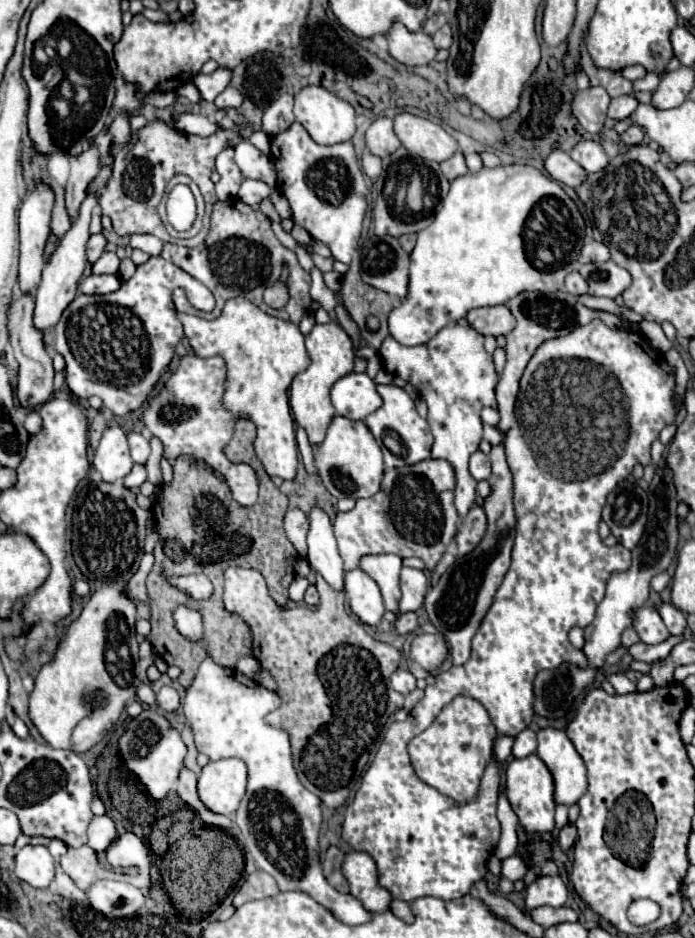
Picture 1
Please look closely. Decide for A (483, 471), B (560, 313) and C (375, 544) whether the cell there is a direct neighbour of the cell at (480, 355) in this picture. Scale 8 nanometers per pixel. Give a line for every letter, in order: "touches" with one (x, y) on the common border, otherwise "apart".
A: touches (468, 466)
B: touches (494, 392)
C: touches (455, 483)

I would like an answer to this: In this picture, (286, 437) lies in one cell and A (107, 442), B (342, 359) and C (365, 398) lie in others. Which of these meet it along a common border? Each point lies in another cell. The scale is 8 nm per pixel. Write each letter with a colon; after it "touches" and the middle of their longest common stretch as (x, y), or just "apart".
A: apart
B: touches (294, 378)
C: apart

